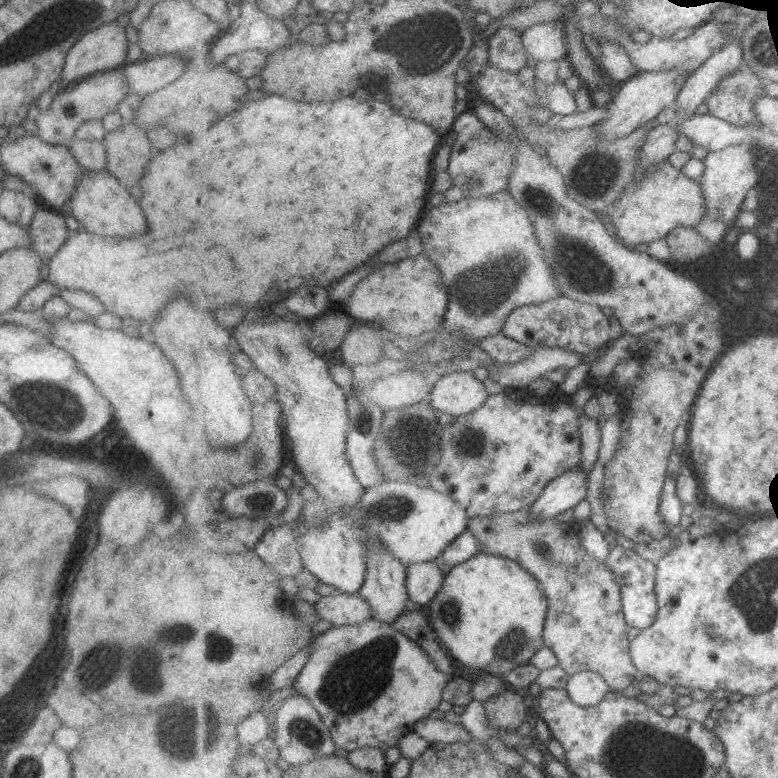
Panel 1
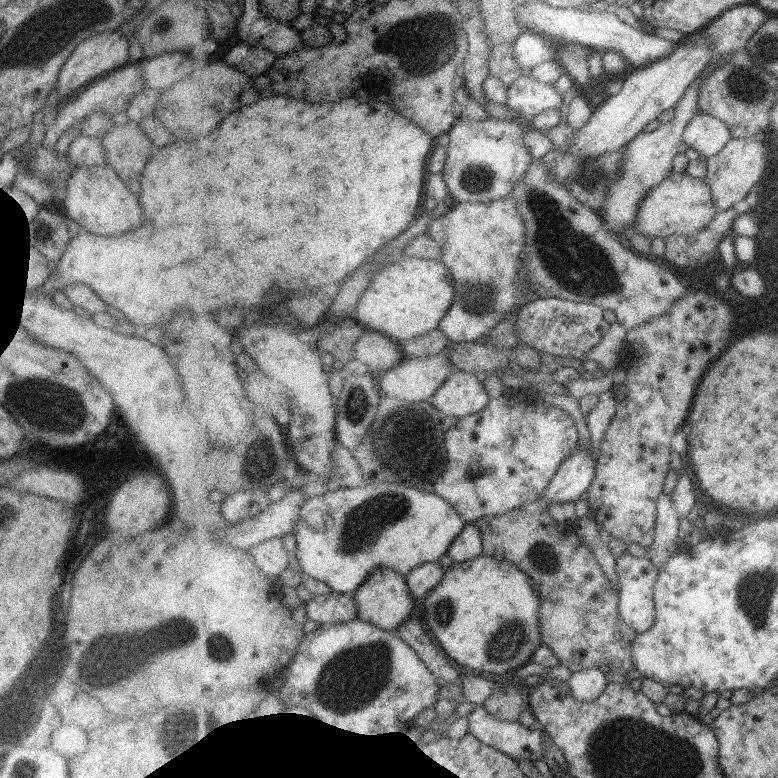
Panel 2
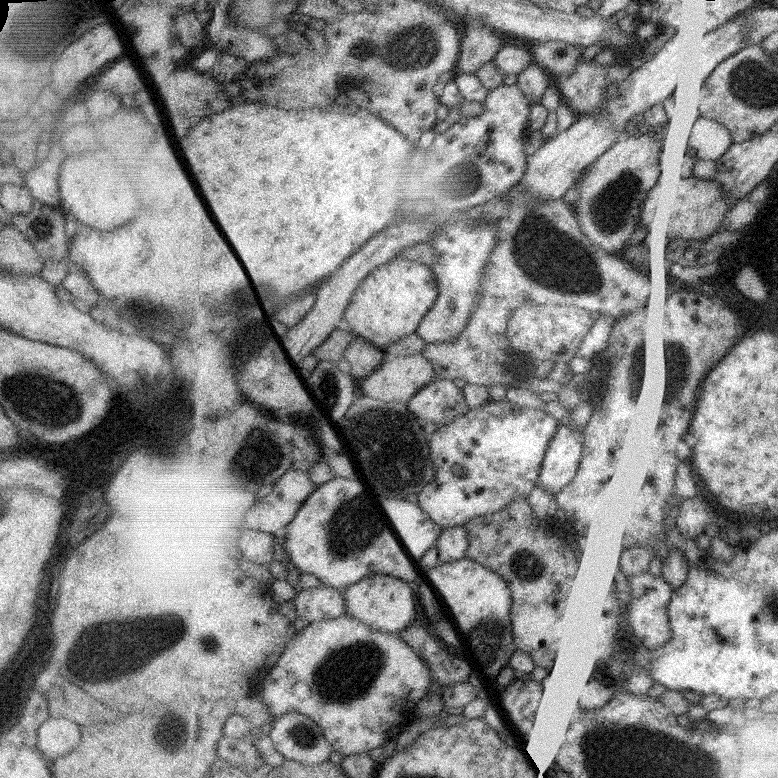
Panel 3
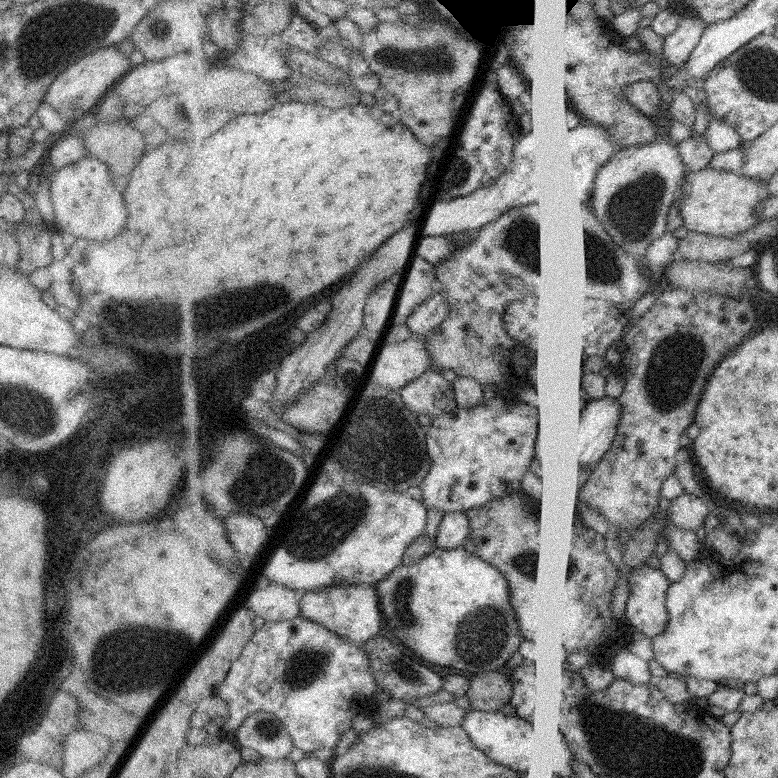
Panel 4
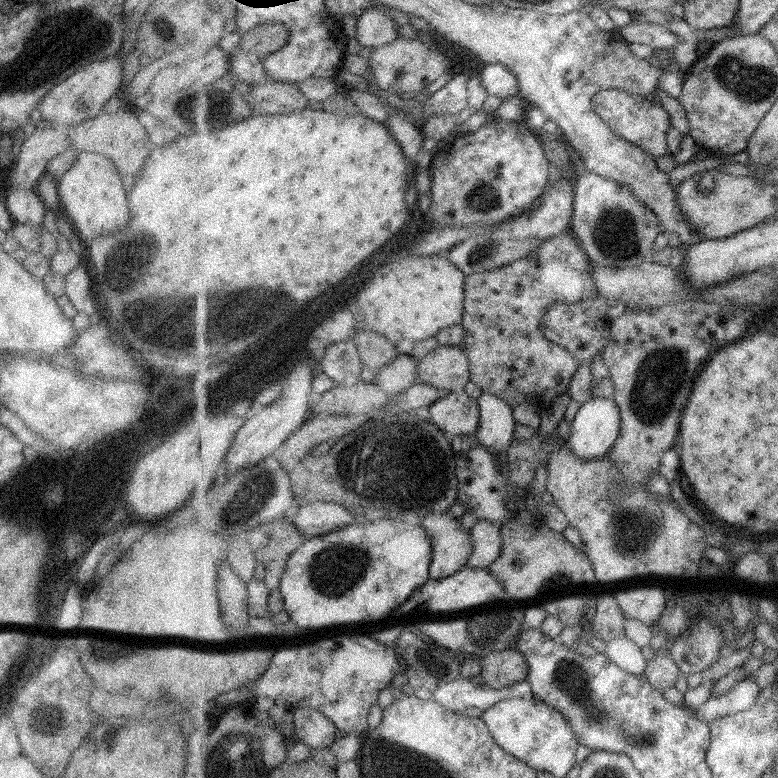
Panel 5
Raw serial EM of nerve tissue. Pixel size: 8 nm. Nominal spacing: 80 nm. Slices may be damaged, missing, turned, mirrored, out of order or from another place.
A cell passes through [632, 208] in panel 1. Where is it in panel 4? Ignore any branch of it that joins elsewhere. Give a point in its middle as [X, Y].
[723, 204]

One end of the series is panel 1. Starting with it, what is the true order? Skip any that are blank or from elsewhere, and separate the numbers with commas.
1, 2, 3, 4, 5

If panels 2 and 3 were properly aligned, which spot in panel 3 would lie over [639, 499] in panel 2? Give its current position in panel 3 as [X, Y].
[648, 506]

